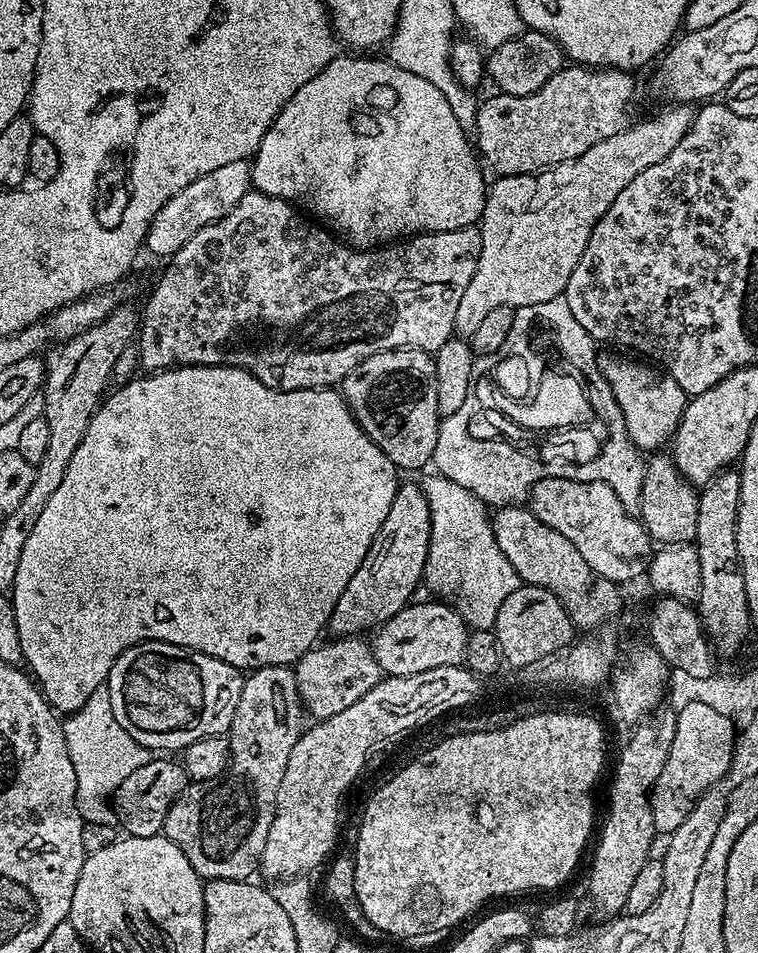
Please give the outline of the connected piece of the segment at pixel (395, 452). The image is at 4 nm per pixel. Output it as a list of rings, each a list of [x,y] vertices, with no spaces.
[[[395,348],[379,352],[354,366],[354,370],[350,370],[350,374],[346,374],[346,378],[340,381],[338,388],[346,407],[352,412],[354,423],[368,435],[369,440],[376,443],[386,458],[390,458],[393,469],[409,468],[416,472],[432,464],[442,417],[437,404],[436,362],[429,353],[417,348]]]

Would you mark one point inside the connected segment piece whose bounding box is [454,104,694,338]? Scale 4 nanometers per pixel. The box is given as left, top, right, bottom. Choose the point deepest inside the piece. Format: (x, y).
(529, 247)

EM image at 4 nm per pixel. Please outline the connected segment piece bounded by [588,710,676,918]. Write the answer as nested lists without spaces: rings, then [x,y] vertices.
[[[657,710],[648,719],[641,719],[644,721],[625,742],[612,772],[612,785],[608,788],[608,817],[604,820],[604,829],[601,832],[599,829],[592,869],[588,872],[588,892],[597,910],[605,912],[608,918],[624,912],[626,894],[630,894],[634,877],[653,855],[652,839],[657,839],[658,833],[652,813],[652,786],[658,774],[662,774],[662,766],[666,766],[676,729],[676,712],[664,711]]]

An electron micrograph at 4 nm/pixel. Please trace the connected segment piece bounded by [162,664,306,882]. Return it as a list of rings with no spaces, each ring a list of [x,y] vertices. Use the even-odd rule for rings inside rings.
[[[279,664],[258,668],[245,679],[242,694],[238,698],[238,710],[234,710],[232,725],[226,733],[230,767],[220,779],[199,779],[185,783],[180,797],[172,803],[166,814],[162,829],[163,836],[174,842],[182,854],[186,854],[186,862],[194,866],[201,881],[248,880],[251,872],[255,873],[259,869],[260,855],[266,846],[266,834],[270,834],[276,813],[278,786],[282,786],[282,774],[286,774],[286,762],[290,762],[290,750],[294,750],[298,742],[305,723],[303,720],[306,720],[306,709],[300,702],[296,674],[291,667]]]

